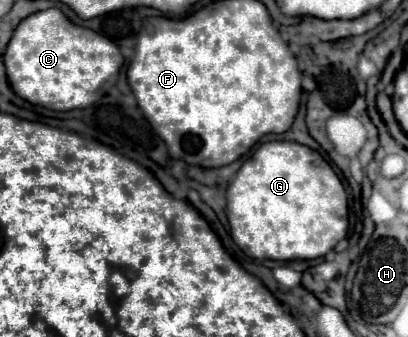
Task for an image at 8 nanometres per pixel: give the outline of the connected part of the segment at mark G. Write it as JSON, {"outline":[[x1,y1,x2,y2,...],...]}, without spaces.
{"outline":[[274,140,262,144,228,188,228,222,240,250,258,260,312,260,326,256,348,230,346,190,330,164,312,148]]}

